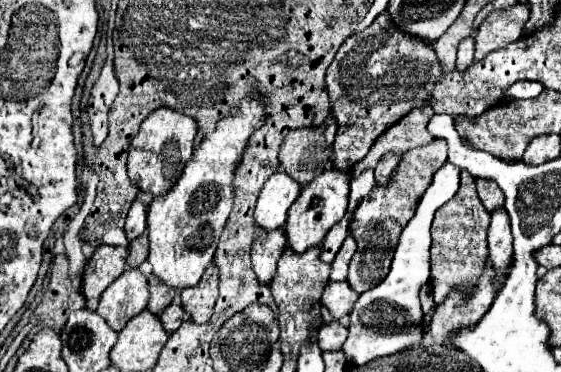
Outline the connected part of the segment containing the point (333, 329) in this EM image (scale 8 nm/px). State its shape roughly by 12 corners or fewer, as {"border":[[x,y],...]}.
{"border":[[330,322],[320,330],[318,346],[340,350],[348,330],[340,322]]}

